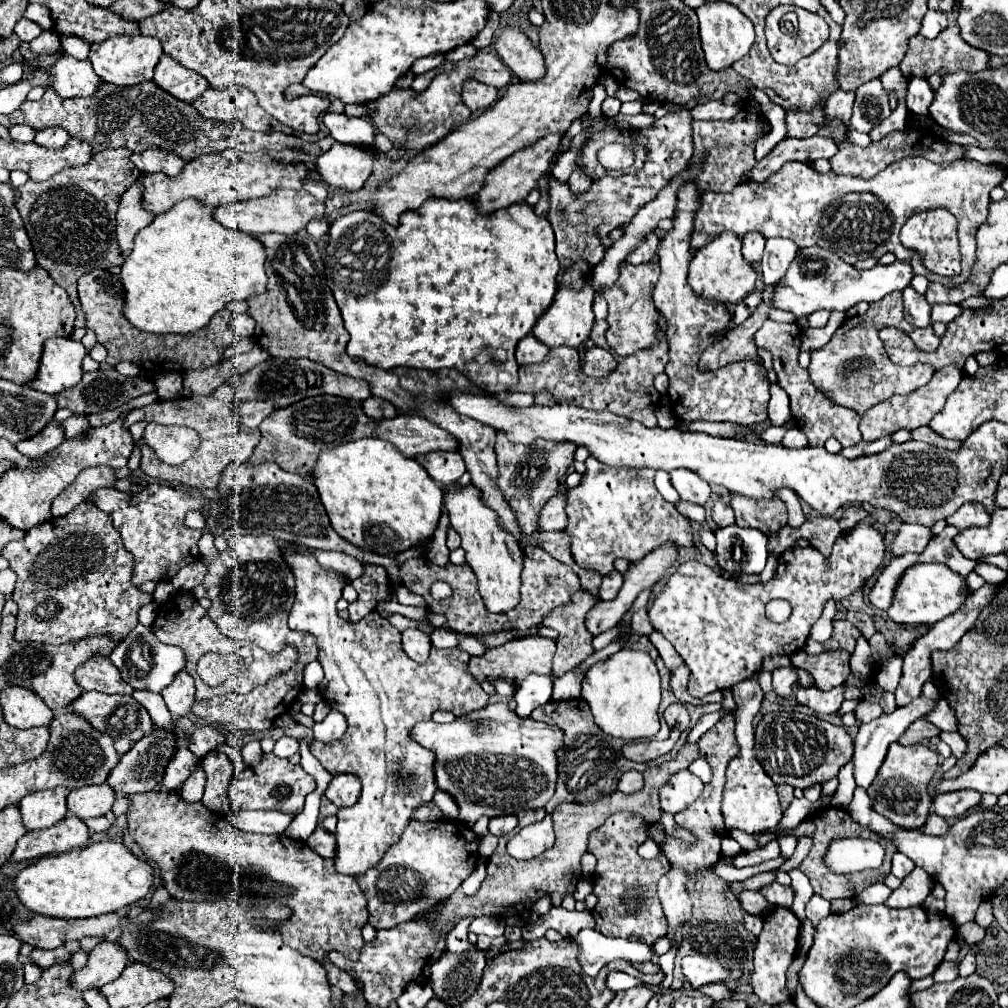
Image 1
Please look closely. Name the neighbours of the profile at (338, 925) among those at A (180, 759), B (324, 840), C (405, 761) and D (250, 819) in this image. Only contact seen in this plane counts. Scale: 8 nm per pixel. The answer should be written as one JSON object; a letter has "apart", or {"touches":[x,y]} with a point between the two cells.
{"A":{"touches":[172,791]},"B":{"touches":[317,853]},"C":{"touches":[341,872]},"D":{"touches":[250,831]}}

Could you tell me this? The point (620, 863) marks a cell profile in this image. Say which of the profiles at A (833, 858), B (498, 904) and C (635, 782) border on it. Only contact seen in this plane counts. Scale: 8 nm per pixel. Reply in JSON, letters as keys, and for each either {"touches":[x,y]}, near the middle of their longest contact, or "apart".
{"A":"apart","B":{"touches":[612,815]},"C":"apart"}

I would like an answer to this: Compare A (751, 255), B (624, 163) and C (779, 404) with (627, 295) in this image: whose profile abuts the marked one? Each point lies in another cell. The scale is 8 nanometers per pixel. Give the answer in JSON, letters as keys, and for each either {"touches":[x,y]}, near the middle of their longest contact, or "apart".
{"A":"apart","B":"apart","C":"apart"}

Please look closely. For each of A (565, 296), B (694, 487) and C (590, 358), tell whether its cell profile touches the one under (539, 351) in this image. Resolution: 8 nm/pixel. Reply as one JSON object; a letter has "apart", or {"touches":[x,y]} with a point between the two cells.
{"A":{"touches":[539,340]},"B":"apart","C":"apart"}

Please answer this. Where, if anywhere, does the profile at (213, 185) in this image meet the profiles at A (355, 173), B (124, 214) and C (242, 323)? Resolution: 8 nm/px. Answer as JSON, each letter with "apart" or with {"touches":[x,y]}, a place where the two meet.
{"A":{"touches":[317,171]},"B":{"touches":[141,200]},"C":"apart"}

